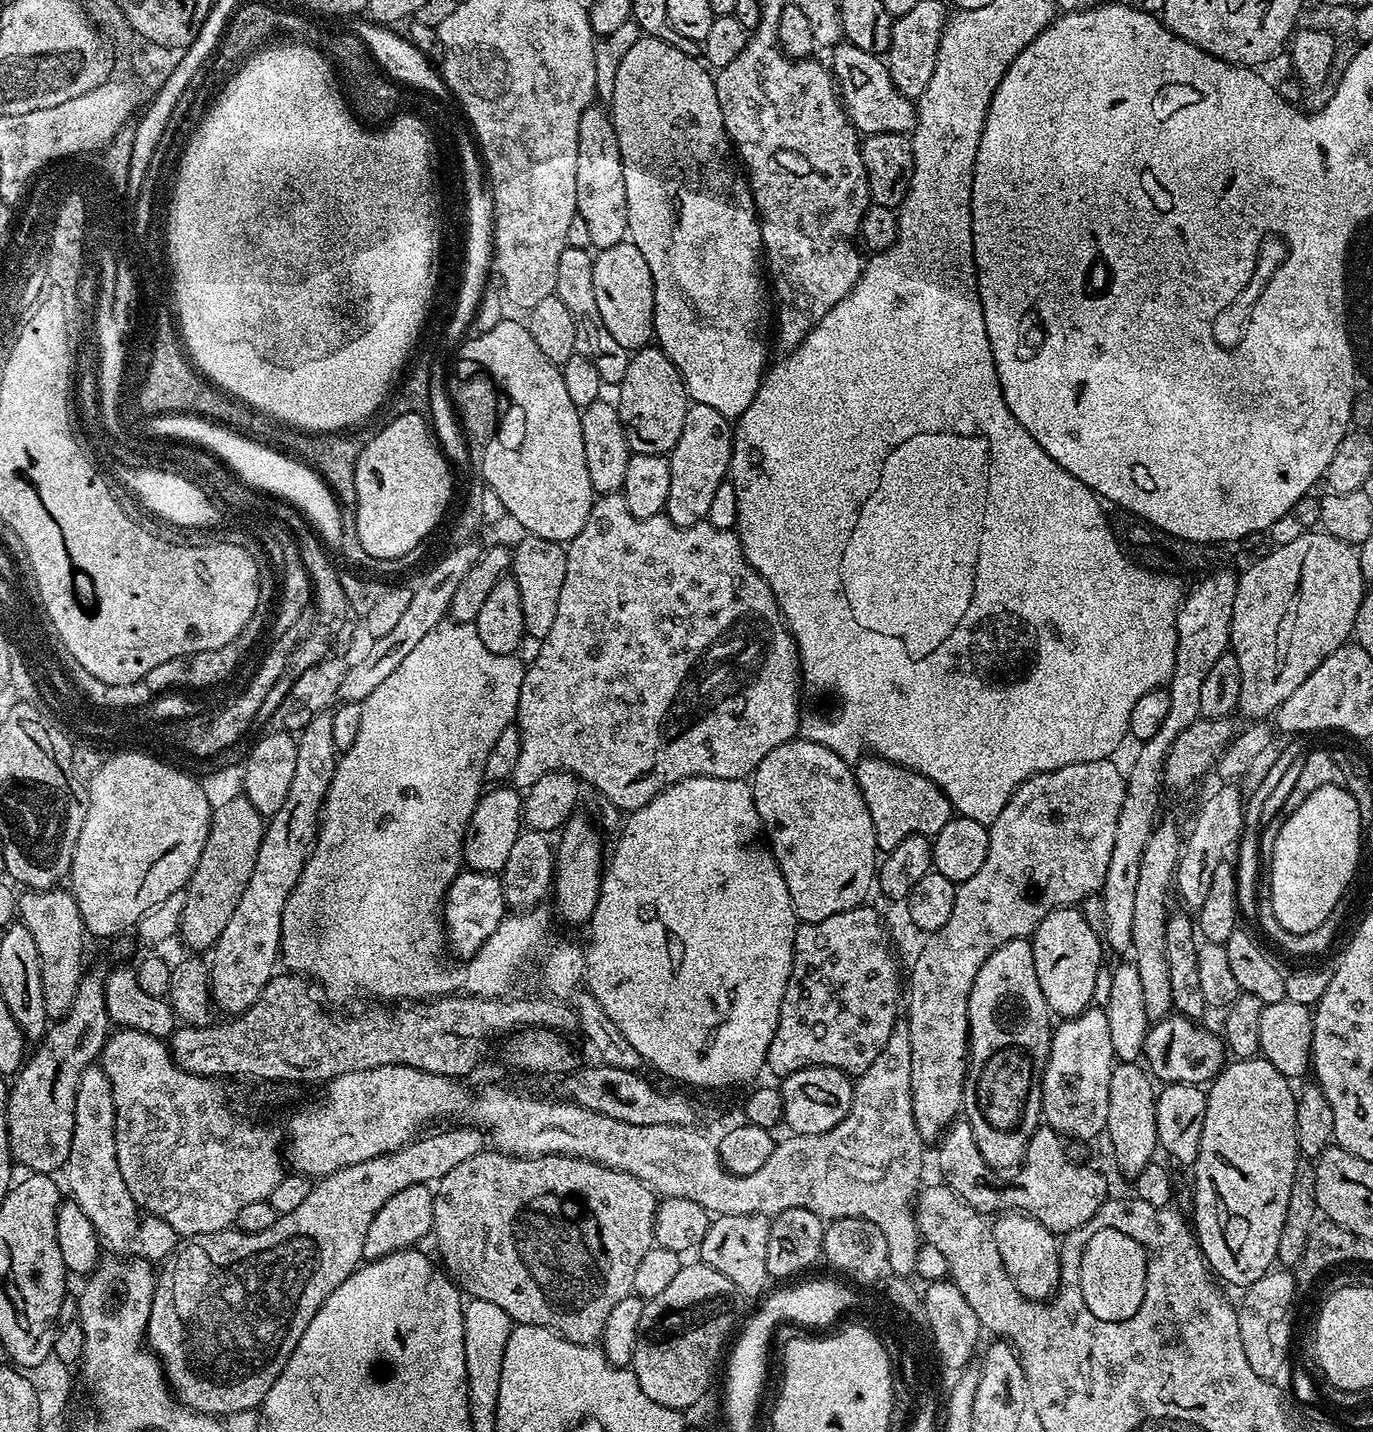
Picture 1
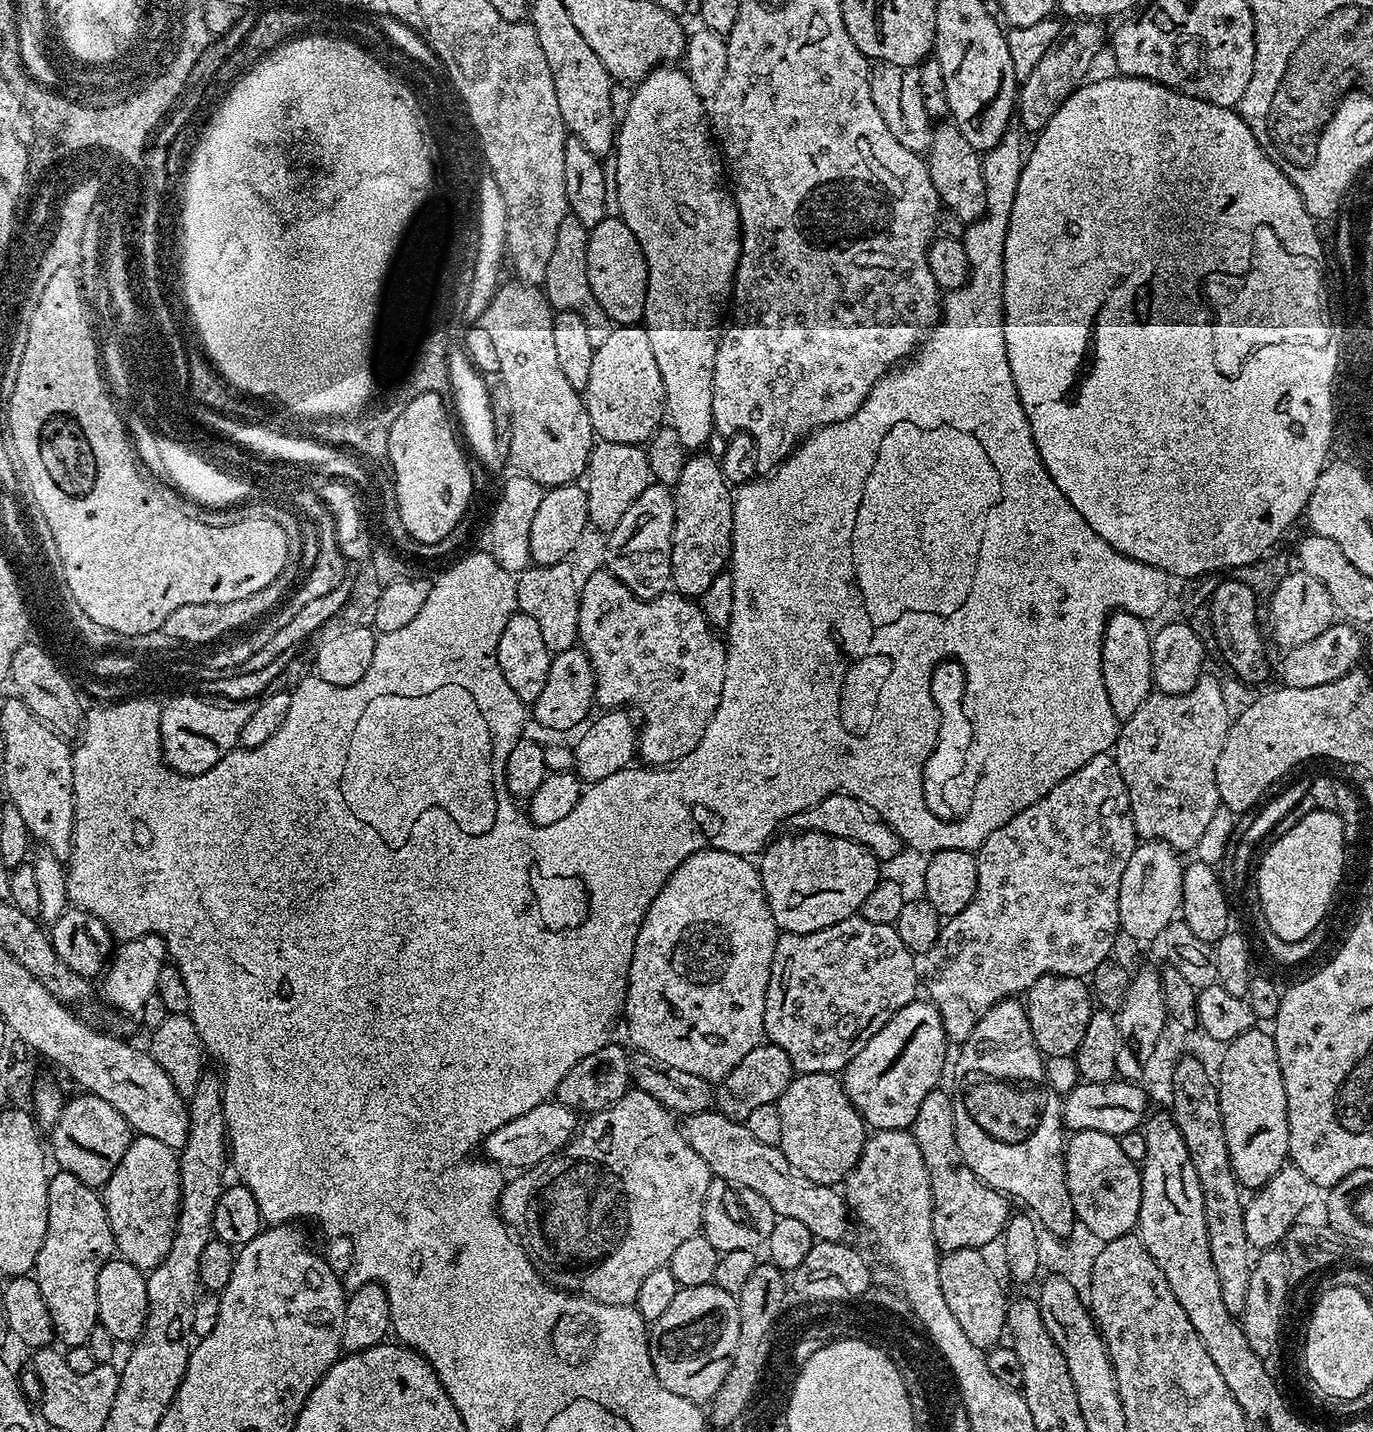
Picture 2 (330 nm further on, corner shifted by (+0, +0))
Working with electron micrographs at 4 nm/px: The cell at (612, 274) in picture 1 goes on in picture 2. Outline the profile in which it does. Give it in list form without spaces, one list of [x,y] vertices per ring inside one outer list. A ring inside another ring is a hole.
[[[609,214],[598,226],[588,233],[588,249],[586,250],[586,278],[594,298],[598,298],[598,306],[606,310],[606,314],[616,326],[636,326],[644,319],[648,311],[648,267],[642,254],[642,246],[638,246],[638,238],[626,226],[619,215]]]

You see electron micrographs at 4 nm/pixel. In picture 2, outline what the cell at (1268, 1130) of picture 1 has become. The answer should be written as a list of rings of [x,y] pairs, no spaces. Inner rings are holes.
[[[1257,1026],[1246,1030],[1246,1034],[1238,1034],[1238,1038],[1227,1041],[1224,1052],[1224,1057],[1220,1060],[1220,1076],[1218,1072],[1218,1087],[1220,1090],[1220,1109],[1222,1110],[1222,1126],[1226,1130],[1226,1146],[1230,1150],[1230,1162],[1232,1169],[1236,1175],[1236,1179],[1240,1181],[1245,1189],[1257,1190],[1263,1187],[1265,1183],[1280,1168],[1286,1164],[1286,1157],[1288,1154],[1288,1107],[1286,1106],[1286,1090],[1282,1082],[1282,1070],[1278,1066],[1278,1050],[1276,1049],[1276,1042],[1271,1031],[1263,1032],[1263,1027]]]

